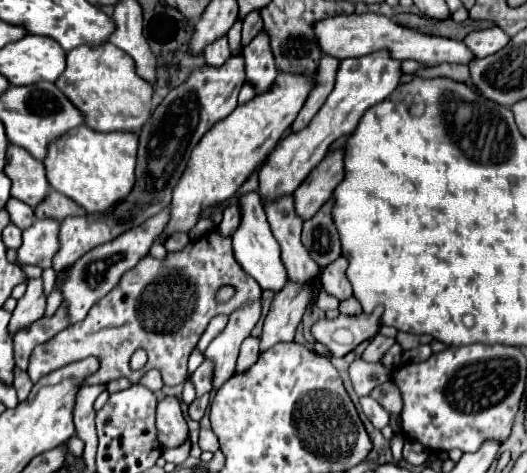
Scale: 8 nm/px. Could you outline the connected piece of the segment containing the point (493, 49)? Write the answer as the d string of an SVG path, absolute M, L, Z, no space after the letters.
M488 27L488 29L478 29L472 31L464 37L466 47L476 55L476 57L488 57L498 53L502 47L506 47L510 37L500 31L498 27Z

